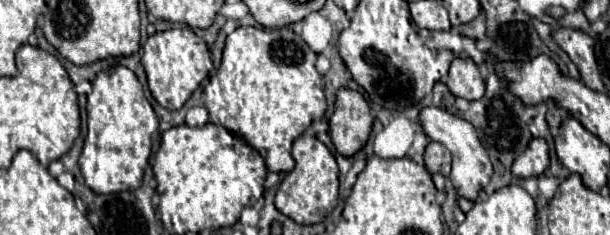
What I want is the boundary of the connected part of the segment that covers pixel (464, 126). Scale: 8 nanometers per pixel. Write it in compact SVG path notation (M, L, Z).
M423 108L419 114L421 126L425 128L427 136L439 144L443 144L451 154L453 154L453 172L449 174L449 180L453 182L457 194L461 198L467 198L471 202L477 200L479 192L489 184L491 176L493 176L493 164L485 152L485 148L479 142L479 136L473 128L473 124L469 124L463 118L457 118L453 114L449 114L443 108Z

